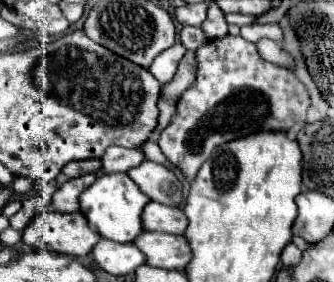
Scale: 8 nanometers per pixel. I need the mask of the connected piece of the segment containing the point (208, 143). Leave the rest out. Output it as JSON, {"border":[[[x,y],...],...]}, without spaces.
{"border":[[[228,34],[228,36],[224,36],[224,38],[208,40],[206,44],[202,44],[202,46],[196,50],[196,64],[198,64],[196,80],[194,80],[194,84],[180,96],[178,108],[176,108],[176,116],[172,118],[172,122],[168,124],[168,128],[162,130],[160,140],[158,140],[158,144],[160,144],[162,152],[166,154],[166,158],[168,158],[172,164],[178,164],[186,178],[194,178],[194,176],[198,174],[200,166],[202,166],[202,164],[208,160],[208,156],[212,154],[212,150],[214,150],[218,144],[222,144],[222,142],[230,142],[232,138],[242,138],[242,136],[246,136],[246,134],[250,134],[250,132],[254,134],[254,132],[262,132],[262,130],[292,130],[296,124],[304,124],[304,122],[306,122],[306,110],[308,110],[308,106],[310,106],[310,96],[308,96],[306,86],[304,86],[290,70],[282,70],[282,66],[278,68],[278,66],[262,60],[262,58],[258,56],[258,52],[256,52],[256,46],[254,46],[252,42],[248,42],[248,40],[244,40],[242,36],[230,36],[230,34]]]}

